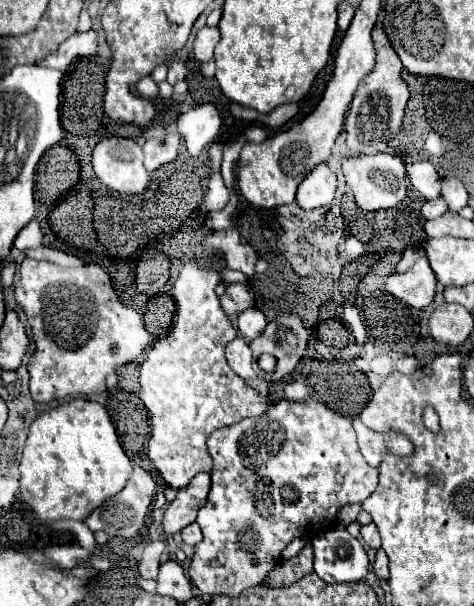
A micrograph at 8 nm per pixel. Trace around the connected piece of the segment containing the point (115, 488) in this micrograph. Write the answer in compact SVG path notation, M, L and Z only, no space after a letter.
M73 399L31 423L21 457L19 497L41 521L85 521L93 509L125 487L131 471L105 407L89 399Z

